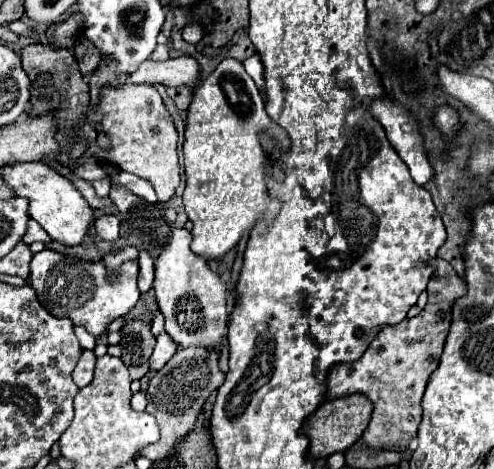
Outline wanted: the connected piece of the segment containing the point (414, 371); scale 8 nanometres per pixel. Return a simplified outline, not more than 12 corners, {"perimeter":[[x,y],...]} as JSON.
{"perimeter":[[437,258],[429,302],[333,366],[327,398],[375,404],[361,438],[407,446],[439,366],[451,304],[467,292]]}

